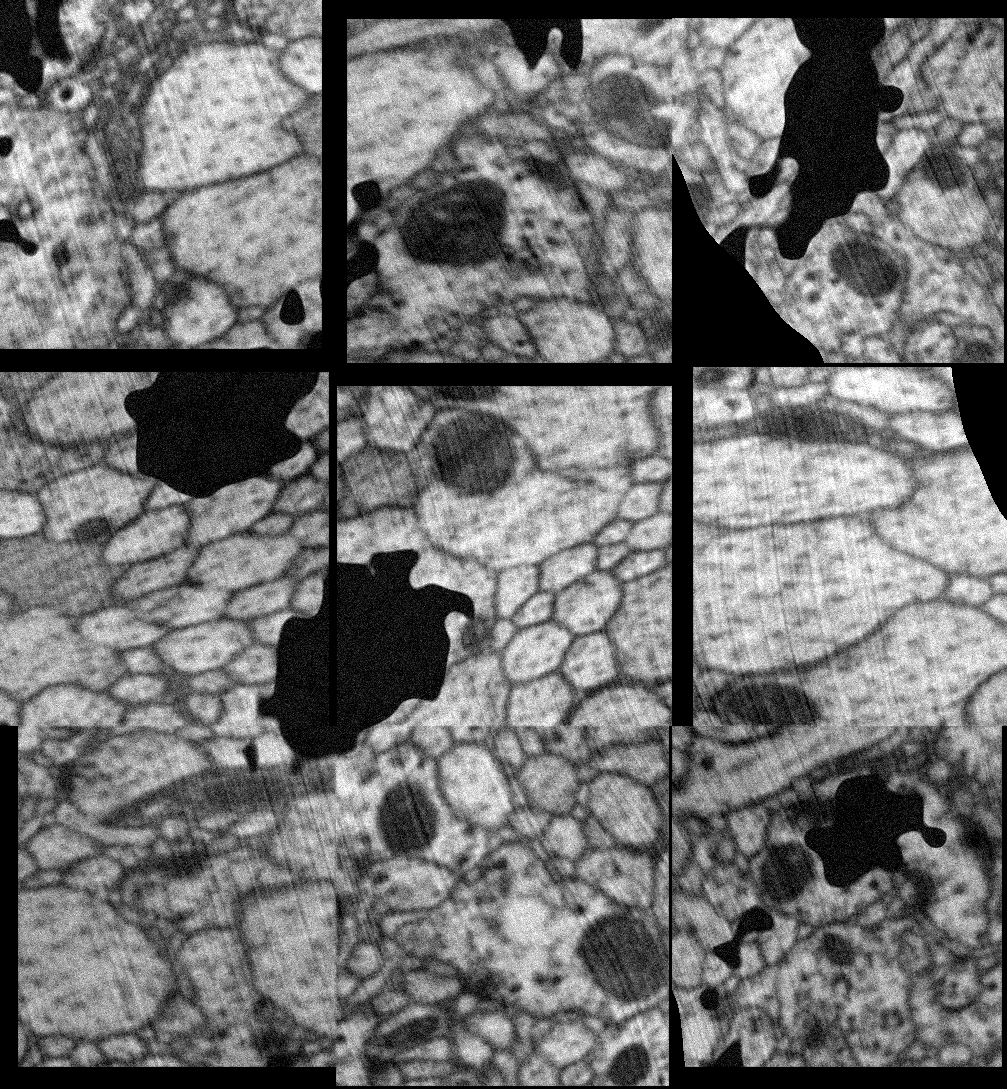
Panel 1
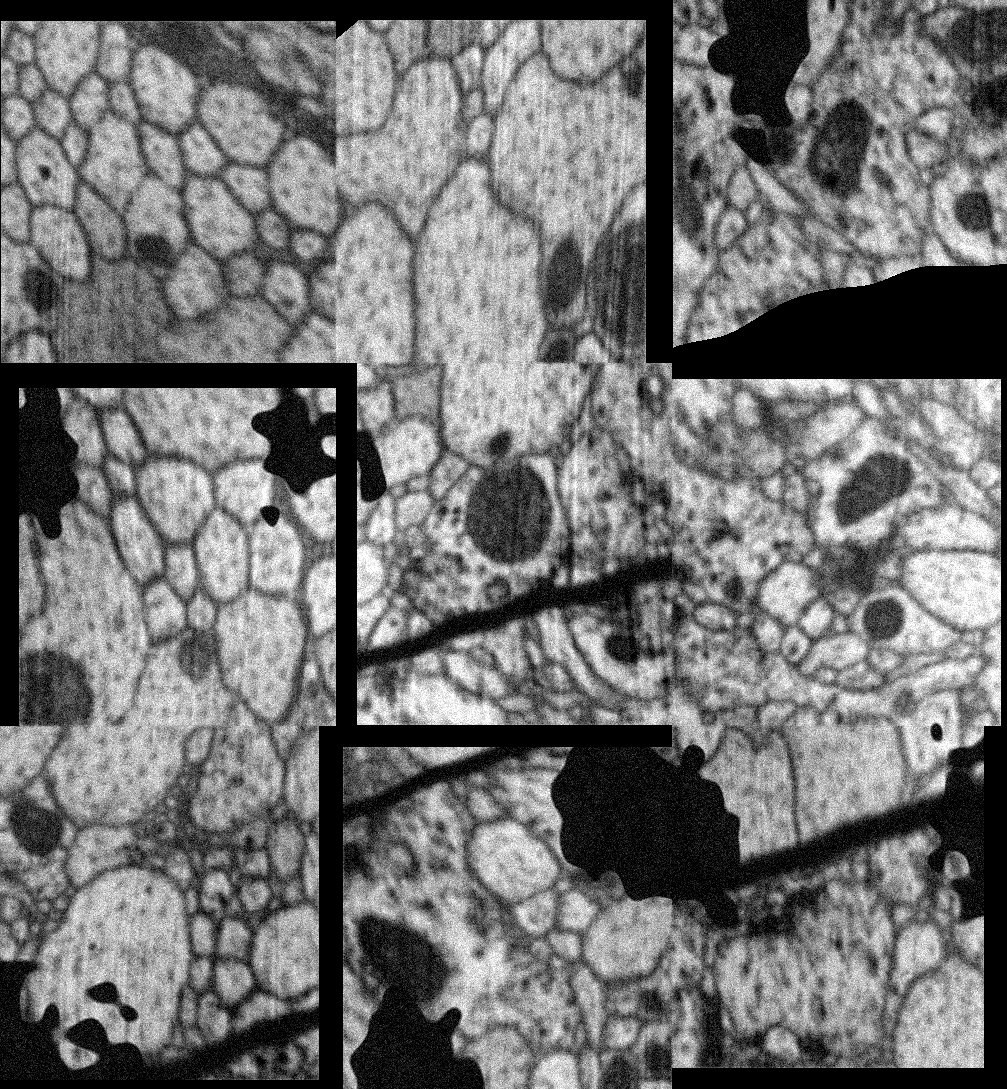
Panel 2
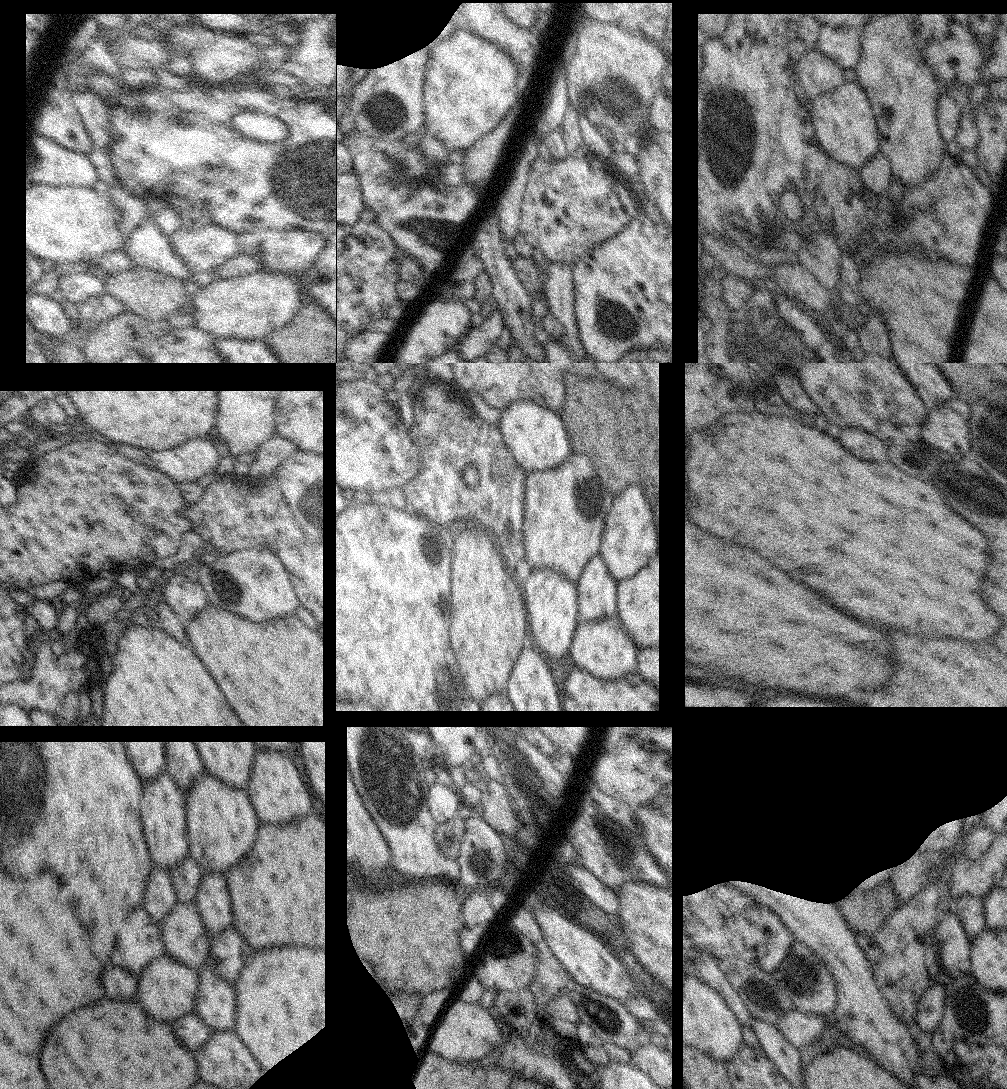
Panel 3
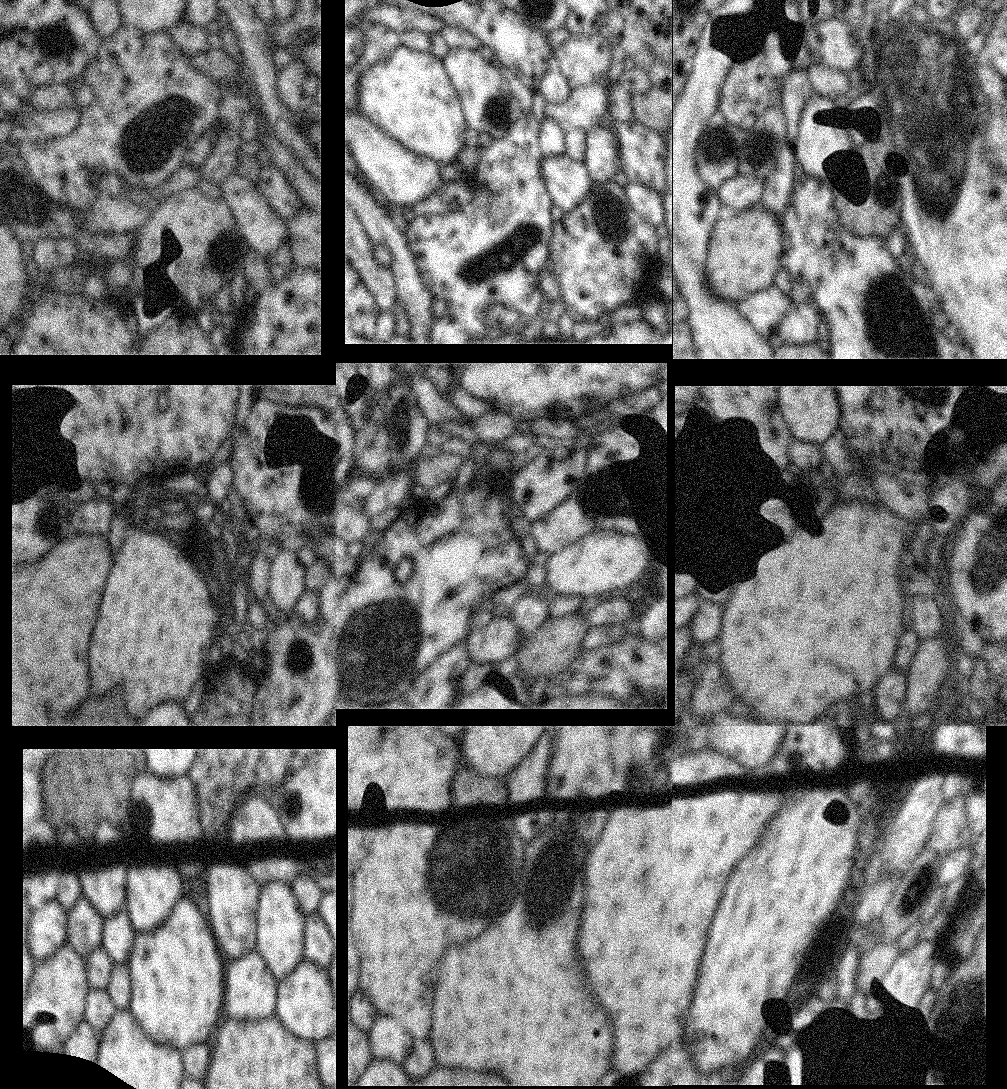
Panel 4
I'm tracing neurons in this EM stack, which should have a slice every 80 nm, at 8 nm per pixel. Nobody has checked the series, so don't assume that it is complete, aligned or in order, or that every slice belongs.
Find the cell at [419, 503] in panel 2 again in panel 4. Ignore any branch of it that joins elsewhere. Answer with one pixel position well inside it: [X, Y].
[496, 642]

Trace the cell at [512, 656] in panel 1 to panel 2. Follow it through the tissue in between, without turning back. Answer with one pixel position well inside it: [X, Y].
[223, 564]

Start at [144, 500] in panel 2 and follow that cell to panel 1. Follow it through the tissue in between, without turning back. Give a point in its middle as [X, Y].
[587, 605]

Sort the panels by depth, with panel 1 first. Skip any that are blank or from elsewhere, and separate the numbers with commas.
1, 4, 3, 2

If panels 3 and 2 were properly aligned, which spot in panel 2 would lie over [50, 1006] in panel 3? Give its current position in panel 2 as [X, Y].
[592, 104]

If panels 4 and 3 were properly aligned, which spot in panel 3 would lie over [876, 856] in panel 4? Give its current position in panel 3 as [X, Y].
[609, 956]

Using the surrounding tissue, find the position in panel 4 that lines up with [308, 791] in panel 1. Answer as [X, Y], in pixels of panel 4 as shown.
[874, 814]

